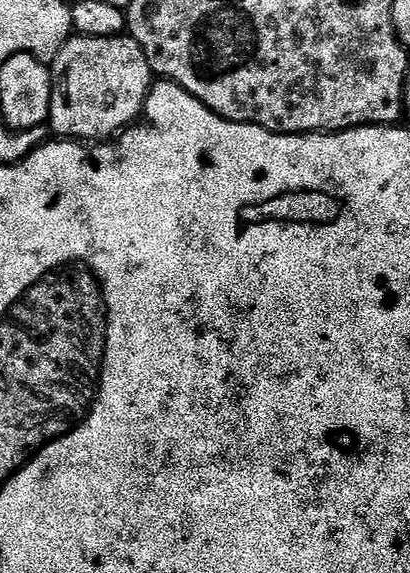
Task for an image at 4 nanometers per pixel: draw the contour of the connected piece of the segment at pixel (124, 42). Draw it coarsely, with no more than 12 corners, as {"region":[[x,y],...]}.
{"region":[[131,37],[69,38],[51,64],[53,136],[108,141],[154,76]]}

